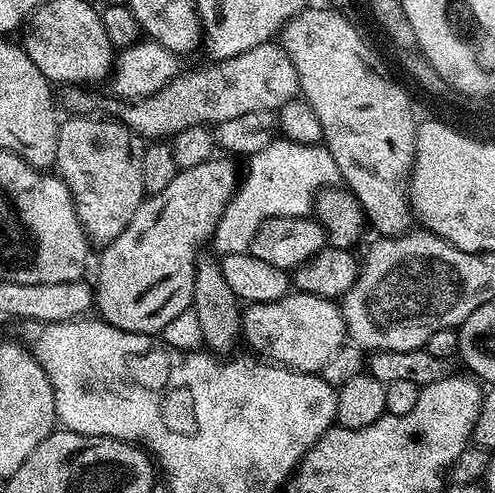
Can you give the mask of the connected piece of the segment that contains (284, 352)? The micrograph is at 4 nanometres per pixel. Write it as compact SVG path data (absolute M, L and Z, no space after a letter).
M289 292L276 302L245 305L240 320L243 341L253 355L287 370L303 374L320 372L324 365L346 345L344 317L331 298Z

